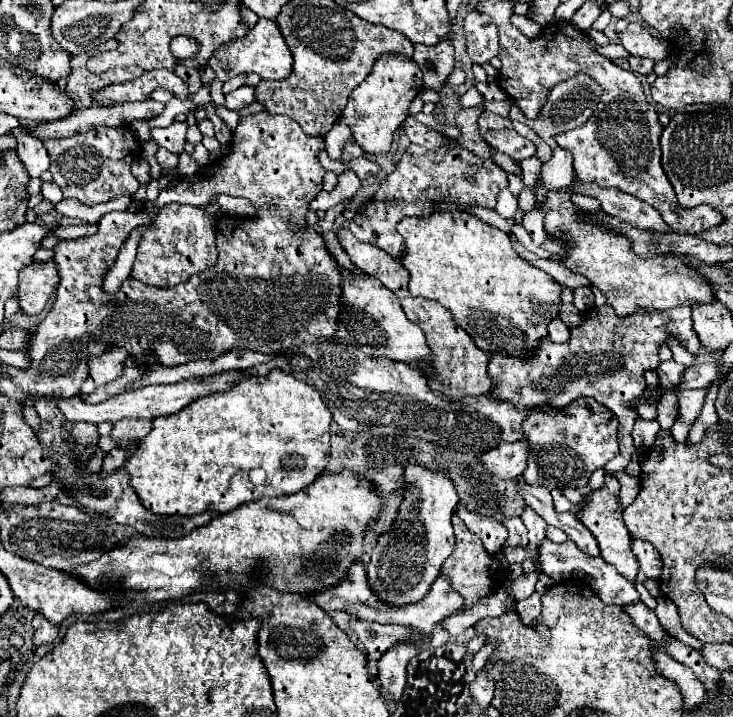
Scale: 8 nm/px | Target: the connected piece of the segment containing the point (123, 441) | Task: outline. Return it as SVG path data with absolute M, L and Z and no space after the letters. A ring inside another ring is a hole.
M142 419L142 421L118 421L116 427L112 429L112 439L118 441L120 449L126 449L128 447L128 441L130 439L142 439L146 437L146 433L152 429L152 421Z

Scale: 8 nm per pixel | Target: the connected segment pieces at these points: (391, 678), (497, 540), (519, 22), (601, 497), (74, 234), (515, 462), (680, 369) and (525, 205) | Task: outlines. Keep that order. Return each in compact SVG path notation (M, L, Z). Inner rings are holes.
M406 643L406 645L396 645L378 661L378 681L382 683L380 687L392 697L392 701L398 701L404 693L406 665L414 655L418 655L418 649Z
M458 507L458 517L472 533L480 537L483 546L490 554L499 551L508 537L508 531L504 525L492 517L478 517L470 513L466 507Z
M513 15L511 22L528 38L536 38L542 31L540 25L528 19L527 15Z
M606 477L606 485L604 489L600 491L594 491L590 493L590 497L586 497L586 503L582 505L580 513L578 513L578 519L590 529L590 533L594 535L594 539L598 541L598 547L600 547L600 557L614 565L618 569L618 573L622 577L626 577L628 581L634 581L636 575L638 575L638 559L634 557L632 553L632 537L622 521L622 509L620 509L620 503L618 503L618 491L620 491L620 485L614 477Z
M70 225L70 227L58 229L58 233L54 233L54 235L60 239L80 239L80 237L94 235L96 229L98 229L98 225Z
M528 441L498 445L492 451L482 455L482 463L486 465L490 473L494 473L494 477L518 479L522 477L522 471L526 469L530 449L532 447L528 445Z
M668 361L668 363L660 363L660 367L656 369L658 377L660 377L660 385L676 385L684 373L684 365L676 363L676 361Z
M534 187L532 189L522 189L520 197L518 197L518 207L524 209L524 211L532 211L534 205L536 205L536 199L534 199Z

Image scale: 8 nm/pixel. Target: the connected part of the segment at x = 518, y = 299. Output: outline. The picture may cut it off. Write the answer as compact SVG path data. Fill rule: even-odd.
M462 211L432 213L428 217L404 217L398 223L398 233L404 237L408 247L406 257L402 257L402 265L406 265L410 271L410 293L414 297L440 301L446 309L450 309L458 325L462 325L472 341L488 353L502 353L518 359L528 359L534 355L540 341L546 337L538 335L538 325L560 315L562 285L548 273L522 261L514 253L506 233ZM542 303L549 304L550 308L538 307Z

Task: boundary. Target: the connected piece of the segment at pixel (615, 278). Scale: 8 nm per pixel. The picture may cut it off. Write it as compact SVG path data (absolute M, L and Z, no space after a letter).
M570 189L550 191L544 205L544 227L554 237L568 237L562 241L568 247L568 257L562 261L570 271L584 275L592 287L600 289L608 303L614 307L618 317L634 315L638 309L642 311L666 311L678 305L700 305L712 303L714 293L710 283L694 269L684 265L678 257L656 257L646 259L634 257L630 253L630 243L626 237L614 237L614 233L602 233L602 229L594 229L594 225L574 225L574 217L582 213L570 201Z

